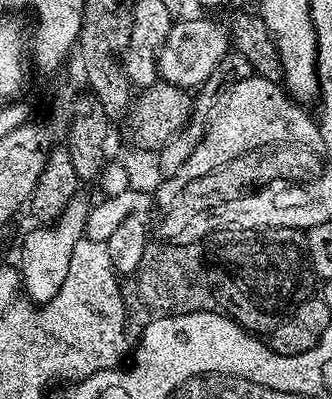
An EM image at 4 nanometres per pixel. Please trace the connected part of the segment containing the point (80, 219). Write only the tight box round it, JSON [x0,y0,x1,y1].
[18,195,93,303]

